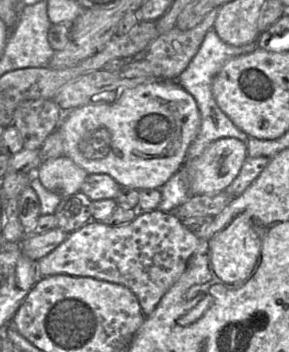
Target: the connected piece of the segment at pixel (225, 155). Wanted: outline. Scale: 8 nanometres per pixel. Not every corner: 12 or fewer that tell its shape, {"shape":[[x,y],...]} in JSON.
{"shape":[[218,139],[190,162],[192,196],[225,191],[239,174],[247,144]]}

